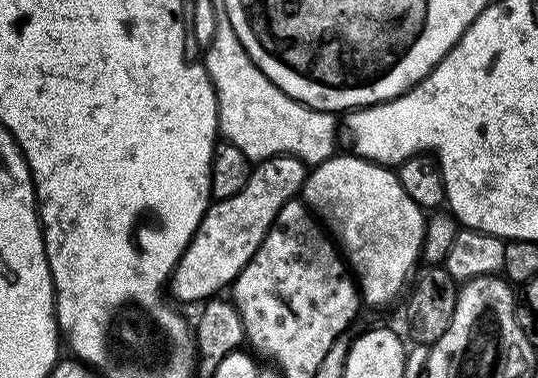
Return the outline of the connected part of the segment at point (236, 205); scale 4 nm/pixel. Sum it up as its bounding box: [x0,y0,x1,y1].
[170,155,308,305]

